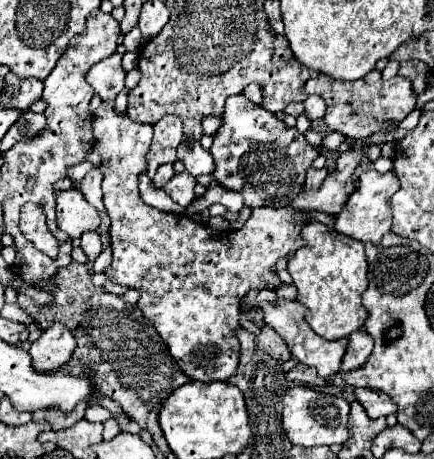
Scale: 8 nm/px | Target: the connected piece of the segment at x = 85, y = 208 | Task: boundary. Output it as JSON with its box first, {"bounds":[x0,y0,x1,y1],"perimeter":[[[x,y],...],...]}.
{"bounds":[57,188,99,238],"perimeter":[[[77,188],[57,194],[57,224],[71,238],[79,238],[83,232],[99,228],[99,214]]]}

